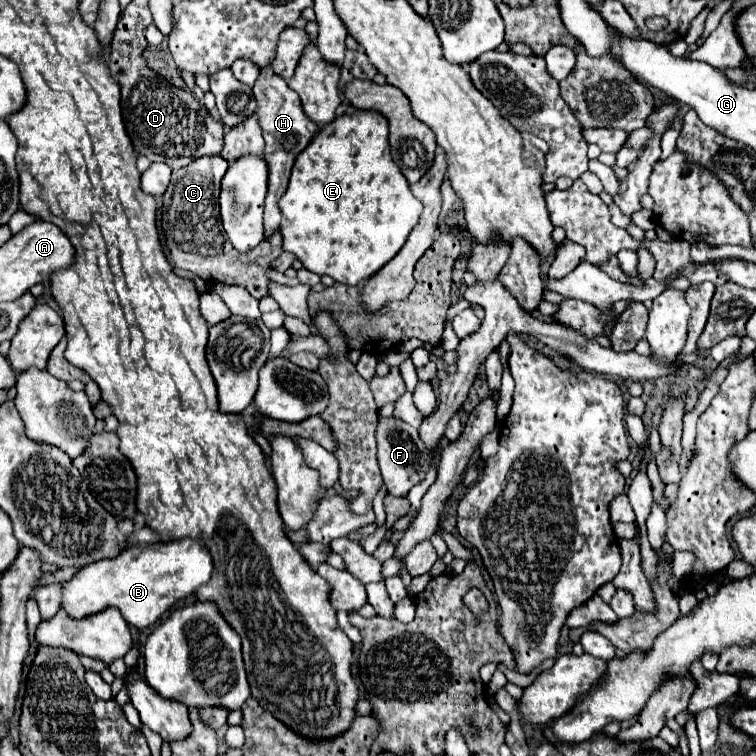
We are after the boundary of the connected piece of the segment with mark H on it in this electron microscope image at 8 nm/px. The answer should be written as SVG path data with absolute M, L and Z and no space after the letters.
M271 68L261 70L261 74L253 86L253 94L255 94L257 106L259 106L257 120L263 130L263 138L265 138L263 160L267 160L267 168L269 168L269 192L265 198L265 240L269 240L273 236L273 232L279 230L281 210L279 210L277 202L281 200L281 196L287 190L293 162L295 162L297 154L309 144L309 140L315 136L315 132L319 128L305 116L299 96L287 86L287 82L281 76L271 72Z

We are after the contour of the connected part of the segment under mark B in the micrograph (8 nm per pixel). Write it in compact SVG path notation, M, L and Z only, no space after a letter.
M185 538L149 546L135 546L123 550L115 558L105 558L79 570L69 582L63 584L61 606L73 618L83 618L101 612L107 606L115 606L131 626L141 630L159 620L159 616L177 600L193 594L199 586L207 584L211 572L213 560L203 540Z

